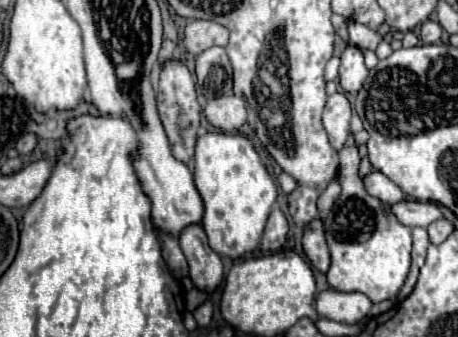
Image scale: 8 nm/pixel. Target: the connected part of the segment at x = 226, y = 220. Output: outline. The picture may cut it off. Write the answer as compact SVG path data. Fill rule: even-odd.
M220 131L206 133L196 143L194 159L194 183L204 203L202 225L210 239L210 247L218 255L230 259L256 251L278 191L252 143L242 135Z

